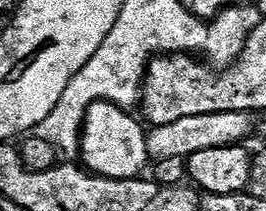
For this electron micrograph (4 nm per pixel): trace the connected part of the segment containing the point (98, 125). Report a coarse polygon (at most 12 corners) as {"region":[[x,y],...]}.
{"region":[[93,103],[80,136],[87,171],[137,179],[147,132],[114,103]]}

